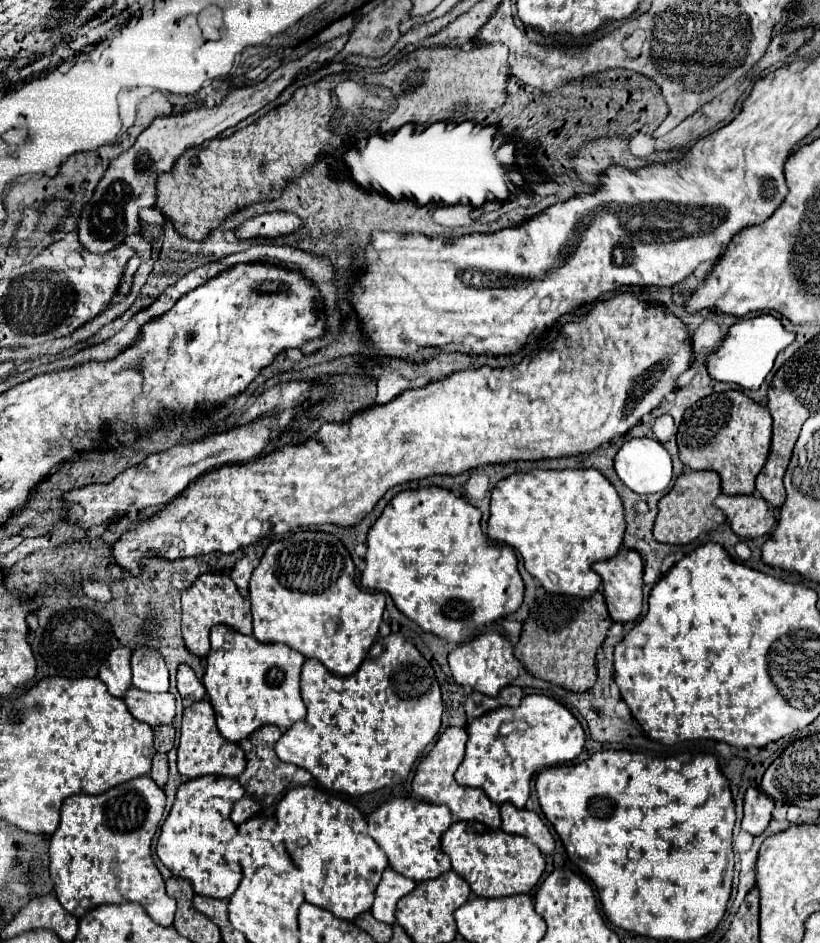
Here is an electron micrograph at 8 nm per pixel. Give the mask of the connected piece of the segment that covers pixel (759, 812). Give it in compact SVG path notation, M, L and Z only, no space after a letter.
M748 787L746 797L744 797L744 819L742 819L742 829L748 831L750 835L760 835L768 827L772 819L772 809L774 801L764 795L758 787Z

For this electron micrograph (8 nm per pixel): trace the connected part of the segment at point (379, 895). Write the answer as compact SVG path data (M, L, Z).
M386 867L386 871L382 873L382 881L380 881L378 889L376 889L372 915L382 923L392 925L398 899L408 895L414 887L416 887L416 883L412 879L396 873L392 867Z

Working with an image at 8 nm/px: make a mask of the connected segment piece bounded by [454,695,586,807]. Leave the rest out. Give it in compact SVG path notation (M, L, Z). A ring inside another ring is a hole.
M526 695L518 707L500 707L496 711L484 713L480 719L474 719L466 727L468 743L466 755L456 771L456 781L468 787L480 787L494 803L502 805L510 801L516 807L524 807L528 799L530 779L536 771L556 765L574 761L586 741L584 729L580 727L578 719L556 699L548 695ZM526 719L526 731L514 731L506 737L498 735L498 727L504 721Z

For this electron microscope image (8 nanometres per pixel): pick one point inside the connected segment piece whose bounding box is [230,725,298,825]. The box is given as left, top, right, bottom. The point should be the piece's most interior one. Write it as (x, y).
(265, 778)

